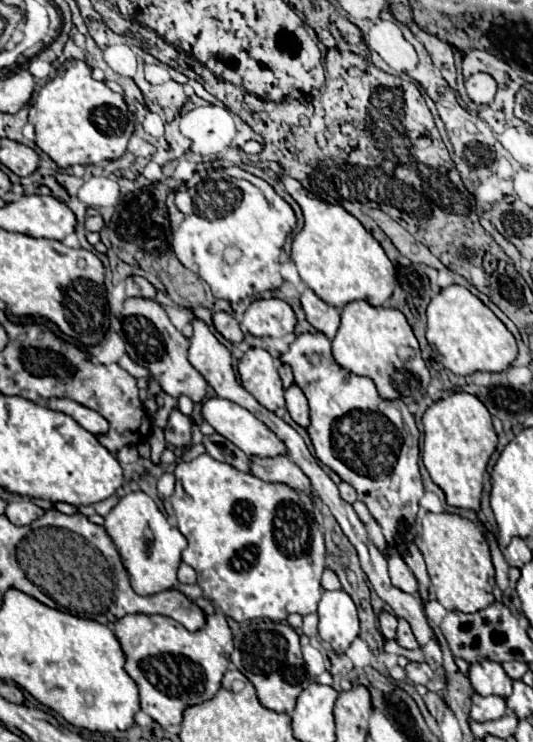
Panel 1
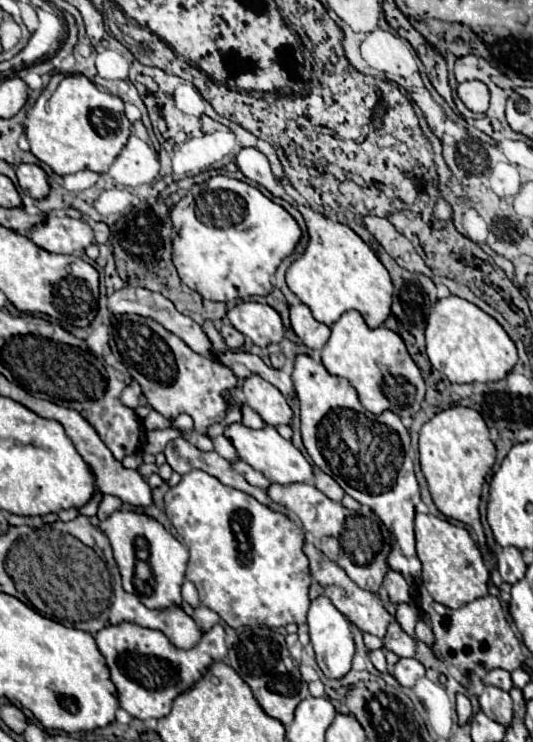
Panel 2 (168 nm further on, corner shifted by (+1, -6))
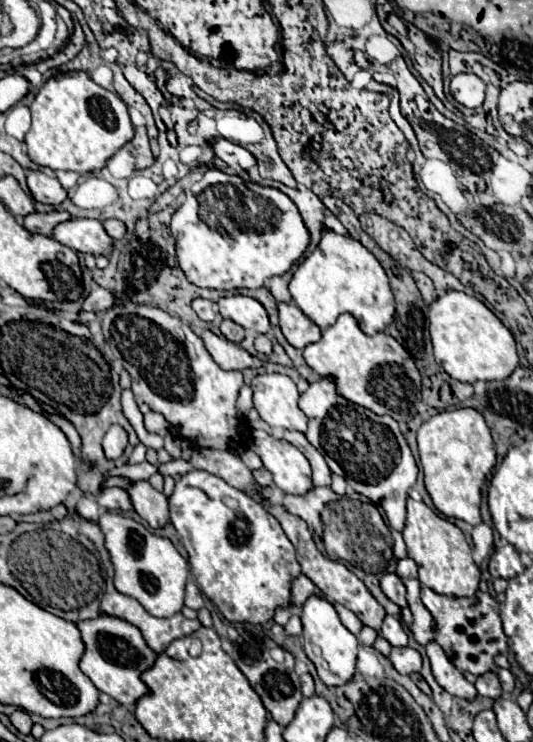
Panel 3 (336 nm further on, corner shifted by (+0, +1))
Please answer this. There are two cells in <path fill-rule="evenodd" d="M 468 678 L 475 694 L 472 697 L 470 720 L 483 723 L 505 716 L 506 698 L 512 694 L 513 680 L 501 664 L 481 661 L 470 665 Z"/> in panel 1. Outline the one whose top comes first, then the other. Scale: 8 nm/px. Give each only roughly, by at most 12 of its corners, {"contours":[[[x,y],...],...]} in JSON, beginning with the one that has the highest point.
{"contours":[[[477,662],[468,674],[474,692],[506,699],[513,680],[497,662]],[[472,697],[470,720],[483,723],[505,716],[506,699]]]}

